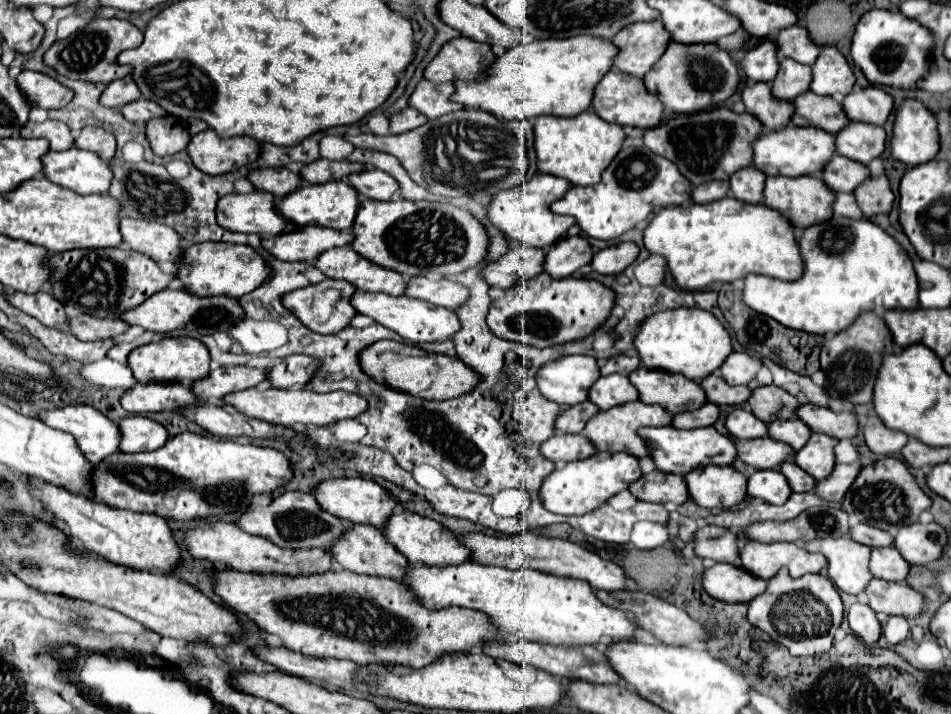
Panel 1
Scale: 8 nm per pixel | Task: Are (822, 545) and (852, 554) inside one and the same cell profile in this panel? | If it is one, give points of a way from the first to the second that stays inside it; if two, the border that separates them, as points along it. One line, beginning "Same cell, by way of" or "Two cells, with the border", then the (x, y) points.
Same cell, by way of (837, 551)

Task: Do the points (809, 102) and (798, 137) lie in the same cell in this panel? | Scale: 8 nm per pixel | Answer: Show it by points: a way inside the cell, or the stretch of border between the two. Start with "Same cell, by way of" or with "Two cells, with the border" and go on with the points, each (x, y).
Two cells, with the border (790, 124), (799, 127), (821, 128), (822, 130), (825, 130), (826, 132), (835, 135)

